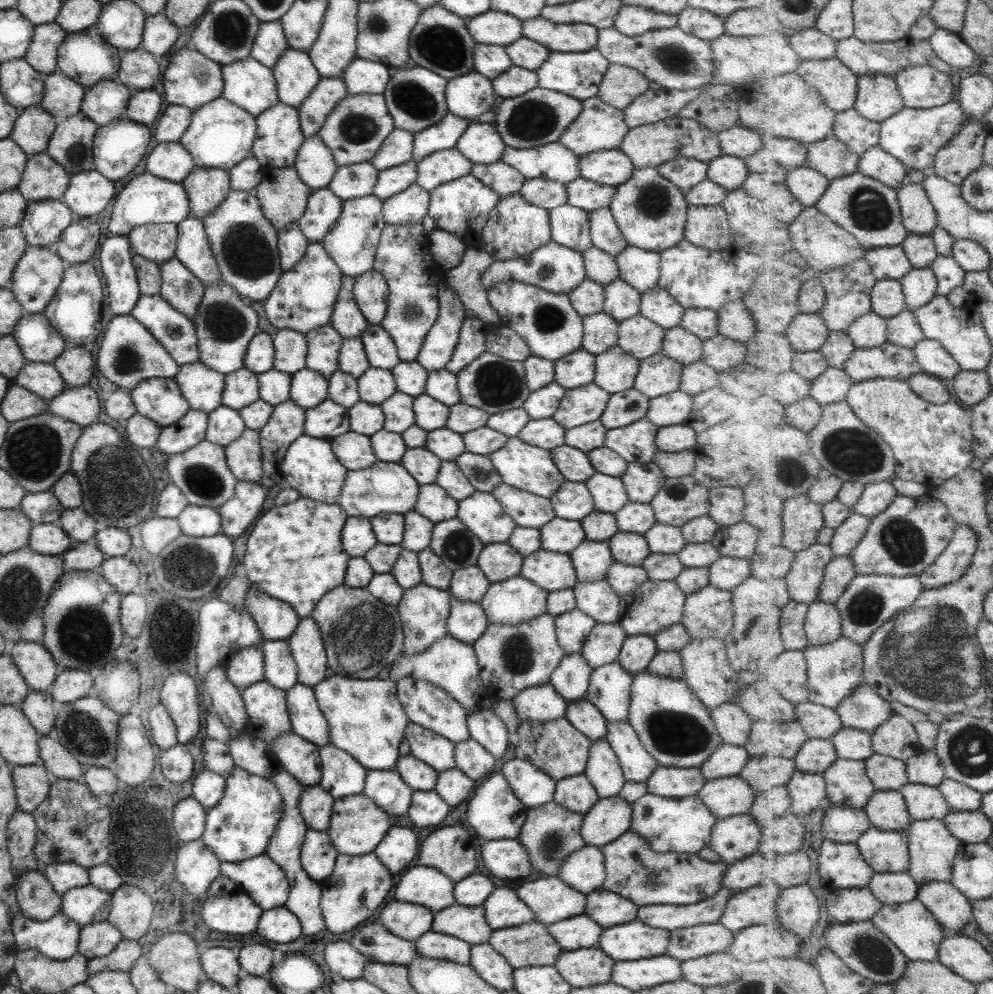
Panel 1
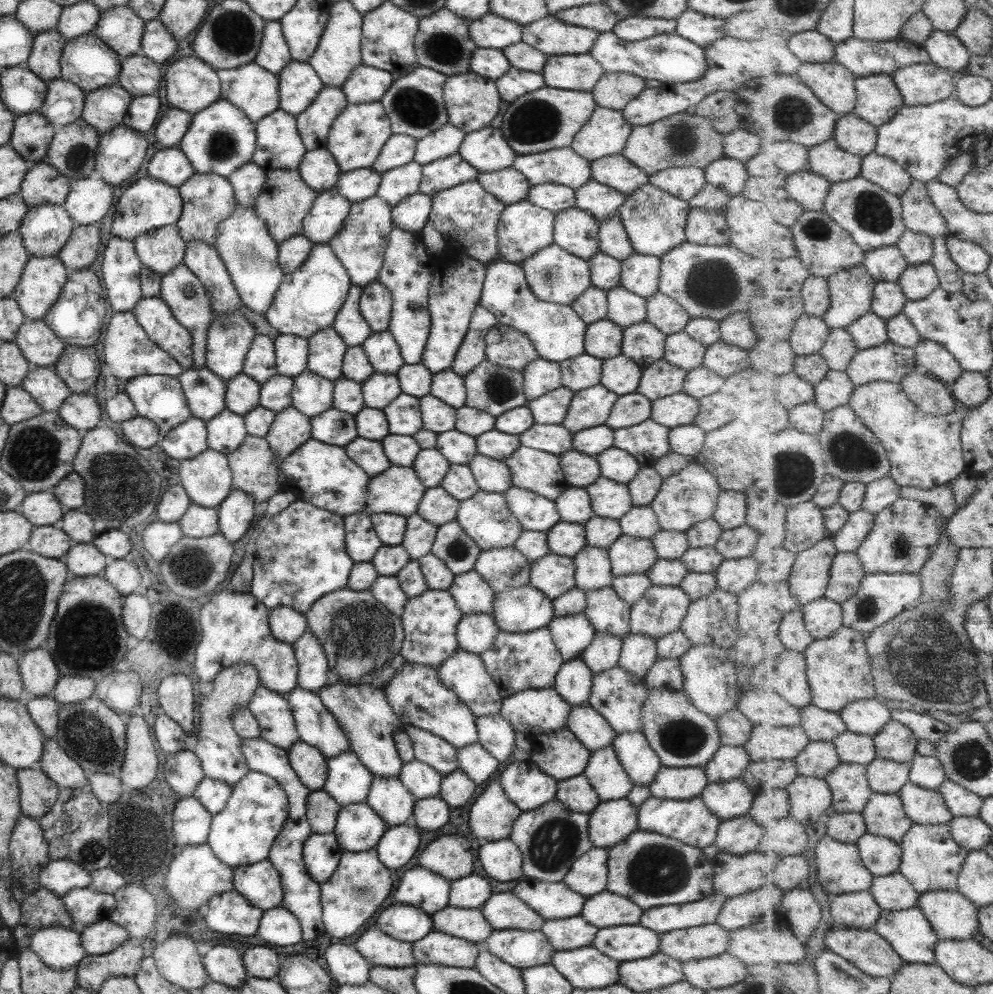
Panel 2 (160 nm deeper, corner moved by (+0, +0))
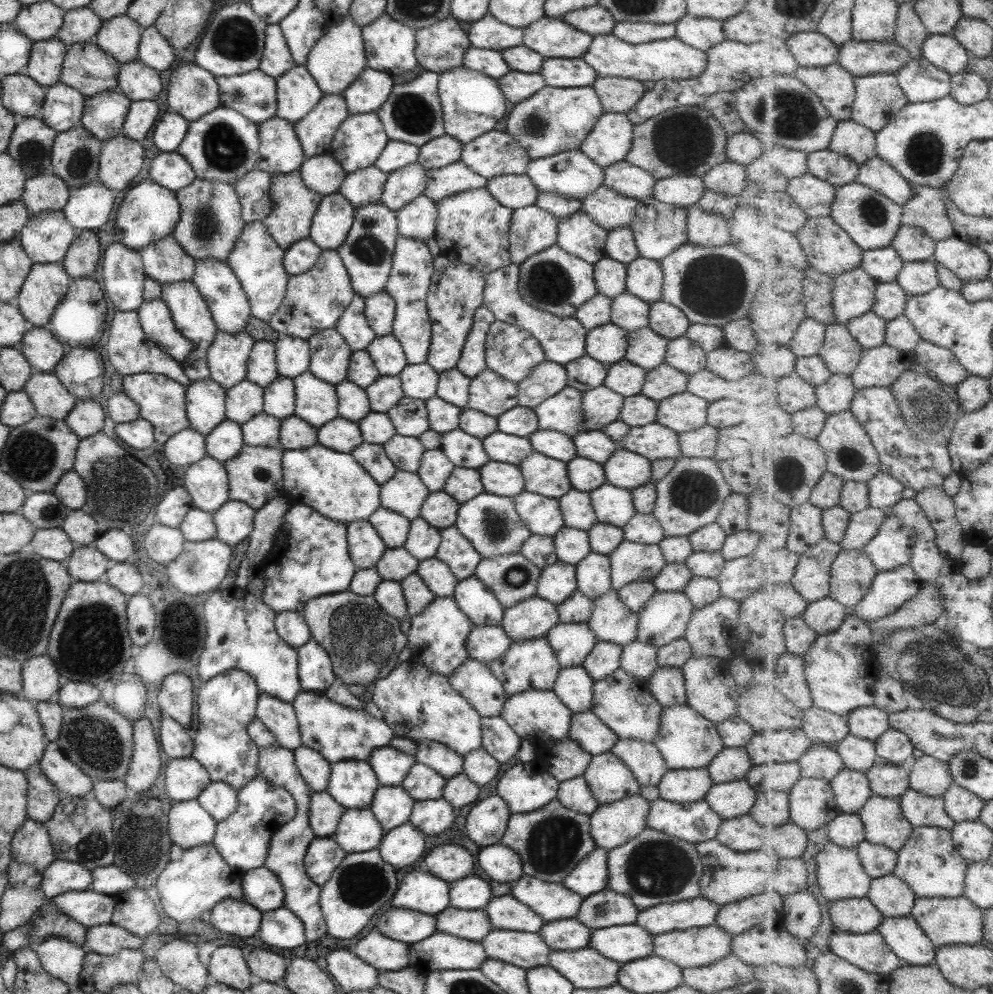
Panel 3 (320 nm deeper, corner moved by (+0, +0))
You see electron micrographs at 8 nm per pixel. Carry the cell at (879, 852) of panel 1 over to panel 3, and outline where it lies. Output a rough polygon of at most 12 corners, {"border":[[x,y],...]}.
{"border":[[868,840],[857,847],[873,879],[894,874],[898,851]]}

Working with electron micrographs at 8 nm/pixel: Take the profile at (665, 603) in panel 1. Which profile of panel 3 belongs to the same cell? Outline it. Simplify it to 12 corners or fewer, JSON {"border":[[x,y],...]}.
{"border":[[656,591],[636,613],[636,640],[683,639],[692,613],[682,592]]}

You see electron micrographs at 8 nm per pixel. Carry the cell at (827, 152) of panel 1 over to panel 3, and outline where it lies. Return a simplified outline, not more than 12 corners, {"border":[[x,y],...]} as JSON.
{"border":[[830,148],[808,154],[808,173],[835,187],[858,181],[861,166]]}

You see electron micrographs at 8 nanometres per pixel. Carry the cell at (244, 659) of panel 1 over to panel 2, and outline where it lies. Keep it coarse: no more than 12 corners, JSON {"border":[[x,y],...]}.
{"border":[[253,666],[219,671],[200,696],[193,754],[233,786],[250,770],[231,715],[260,686]]}

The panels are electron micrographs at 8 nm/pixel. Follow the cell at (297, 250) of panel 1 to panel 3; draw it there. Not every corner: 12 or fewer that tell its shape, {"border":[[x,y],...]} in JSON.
{"border":[[299,239],[284,251],[285,272],[303,274],[317,262],[322,250]]}

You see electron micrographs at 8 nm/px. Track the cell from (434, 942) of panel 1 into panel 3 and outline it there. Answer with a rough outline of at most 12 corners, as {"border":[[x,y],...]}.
{"border":[[437,933],[408,946],[408,967],[475,970],[480,942]]}

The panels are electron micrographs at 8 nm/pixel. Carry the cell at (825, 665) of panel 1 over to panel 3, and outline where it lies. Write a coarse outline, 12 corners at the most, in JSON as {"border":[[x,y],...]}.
{"border":[[852,611],[802,656],[814,705],[875,705],[871,625]]}

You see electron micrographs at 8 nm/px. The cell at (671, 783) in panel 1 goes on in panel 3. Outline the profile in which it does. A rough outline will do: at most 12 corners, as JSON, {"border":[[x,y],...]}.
{"border":[[706,767],[667,770],[659,798],[677,804],[704,800]]}

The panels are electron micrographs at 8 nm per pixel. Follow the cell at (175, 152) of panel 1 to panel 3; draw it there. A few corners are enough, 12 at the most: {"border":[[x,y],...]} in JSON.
{"border":[[176,151],[161,153],[148,178],[173,193],[195,176]]}

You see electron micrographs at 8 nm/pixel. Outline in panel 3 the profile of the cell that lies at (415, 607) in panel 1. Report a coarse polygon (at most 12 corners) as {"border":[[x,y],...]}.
{"border":[[452,596],[410,618],[411,660],[440,676],[467,661],[472,622]]}

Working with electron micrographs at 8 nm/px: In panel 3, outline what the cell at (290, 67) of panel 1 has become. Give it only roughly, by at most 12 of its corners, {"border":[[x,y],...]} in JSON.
{"border":[[304,65],[275,79],[274,116],[303,118],[322,97]]}

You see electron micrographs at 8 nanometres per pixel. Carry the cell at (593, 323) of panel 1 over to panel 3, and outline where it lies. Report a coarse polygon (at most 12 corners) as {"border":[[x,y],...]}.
{"border":[[586,331],[584,354],[604,366],[624,358],[628,331]]}

